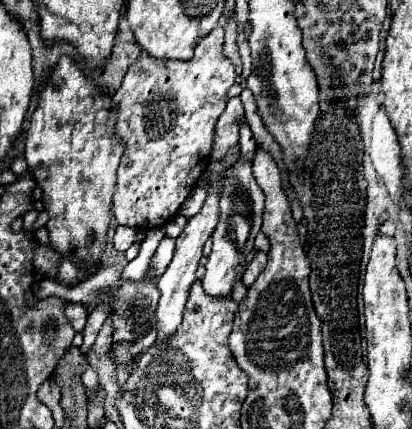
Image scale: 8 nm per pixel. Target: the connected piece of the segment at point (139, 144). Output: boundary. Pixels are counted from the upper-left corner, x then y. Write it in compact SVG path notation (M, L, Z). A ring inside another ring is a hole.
M217 25L207 37L201 39L195 47L195 55L189 61L173 59L155 59L147 53L129 67L121 87L113 95L113 105L117 113L117 135L125 145L121 165L117 171L117 189L115 189L115 211L113 217L119 225L133 229L163 227L169 223L183 201L195 189L199 175L209 163L209 153L213 147L213 133L219 115L227 105L227 89L235 83L235 65L223 55L225 29Z

